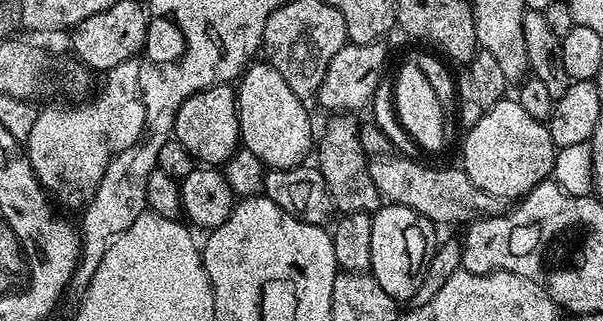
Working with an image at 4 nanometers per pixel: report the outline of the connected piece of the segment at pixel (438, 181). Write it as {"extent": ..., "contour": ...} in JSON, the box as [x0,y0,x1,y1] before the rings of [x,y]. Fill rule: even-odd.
{"extent":[369,155,509,225],"contour":[[[403,155],[375,157],[370,161],[369,173],[383,198],[391,204],[411,207],[436,225],[441,223],[469,224],[472,220],[499,217],[509,210],[509,198],[492,196],[480,190],[466,171],[460,167],[428,167],[415,158]]]}

